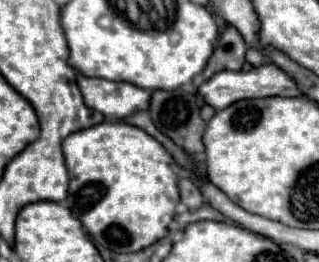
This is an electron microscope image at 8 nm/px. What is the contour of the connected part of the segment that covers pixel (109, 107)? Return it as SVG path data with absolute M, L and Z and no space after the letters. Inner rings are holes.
M78 73L78 87L84 103L108 119L126 119L134 111L144 111L150 105L150 91L132 83L88 79Z

